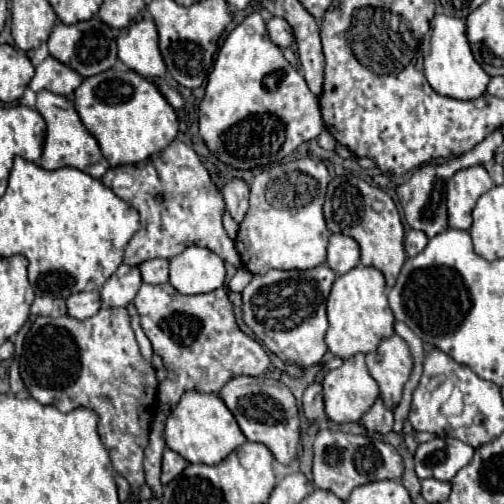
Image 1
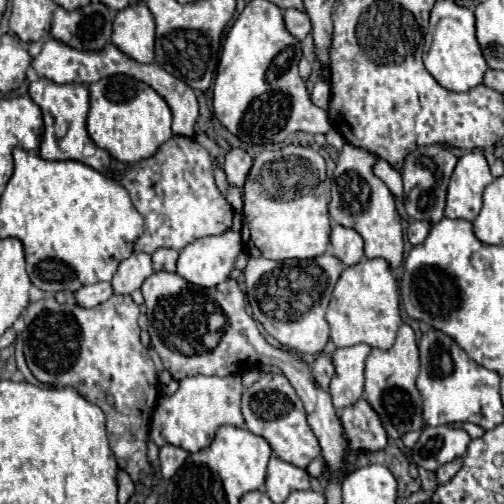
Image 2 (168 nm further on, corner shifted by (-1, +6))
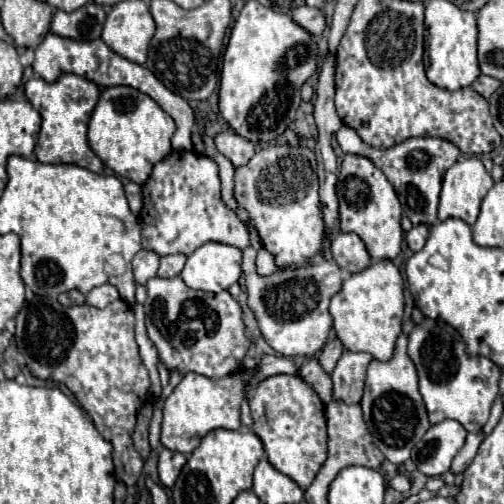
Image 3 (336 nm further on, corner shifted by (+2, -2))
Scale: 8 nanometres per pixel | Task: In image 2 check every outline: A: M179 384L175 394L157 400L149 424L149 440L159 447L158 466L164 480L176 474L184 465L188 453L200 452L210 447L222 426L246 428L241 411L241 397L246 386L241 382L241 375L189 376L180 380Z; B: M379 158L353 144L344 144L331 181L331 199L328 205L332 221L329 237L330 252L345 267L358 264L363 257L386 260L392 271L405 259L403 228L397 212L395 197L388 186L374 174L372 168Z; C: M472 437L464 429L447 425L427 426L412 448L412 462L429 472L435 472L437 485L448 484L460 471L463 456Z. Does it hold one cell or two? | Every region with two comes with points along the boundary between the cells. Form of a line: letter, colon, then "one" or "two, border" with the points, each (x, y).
A: two, border (159, 447), (169, 443), (177, 445), (188, 452)
B: two, border (332, 224), (351, 227), (361, 238), (365, 256)
C: two, border (462, 459), (460, 457), (453, 459), (444, 463), (435, 471)

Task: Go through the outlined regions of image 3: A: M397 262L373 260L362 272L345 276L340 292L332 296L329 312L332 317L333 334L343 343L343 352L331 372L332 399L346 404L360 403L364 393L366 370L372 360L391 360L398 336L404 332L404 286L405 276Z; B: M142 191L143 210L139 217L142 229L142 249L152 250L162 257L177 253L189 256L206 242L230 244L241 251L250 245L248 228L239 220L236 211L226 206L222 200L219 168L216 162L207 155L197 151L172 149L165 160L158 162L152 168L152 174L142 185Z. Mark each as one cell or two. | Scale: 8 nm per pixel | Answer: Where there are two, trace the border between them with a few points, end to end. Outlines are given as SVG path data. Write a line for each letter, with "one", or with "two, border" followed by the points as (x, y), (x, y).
A: two, border (344, 349), (364, 351), (374, 359)
B: one

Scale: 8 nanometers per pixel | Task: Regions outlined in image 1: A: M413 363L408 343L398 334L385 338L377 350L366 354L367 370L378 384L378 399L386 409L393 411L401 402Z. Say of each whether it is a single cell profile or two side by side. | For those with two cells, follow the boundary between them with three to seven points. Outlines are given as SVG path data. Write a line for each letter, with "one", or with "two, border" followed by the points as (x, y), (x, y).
A: one

